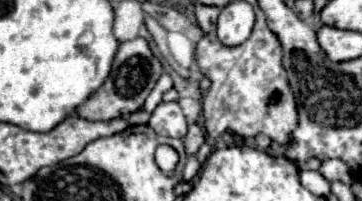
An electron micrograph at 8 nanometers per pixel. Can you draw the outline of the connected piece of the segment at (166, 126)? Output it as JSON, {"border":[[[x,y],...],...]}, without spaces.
{"border":[[[162,102],[148,122],[148,126],[160,136],[184,138],[186,136],[186,118],[178,106],[178,102]]]}

